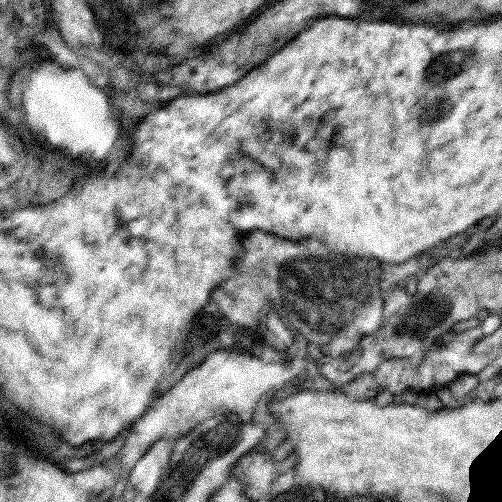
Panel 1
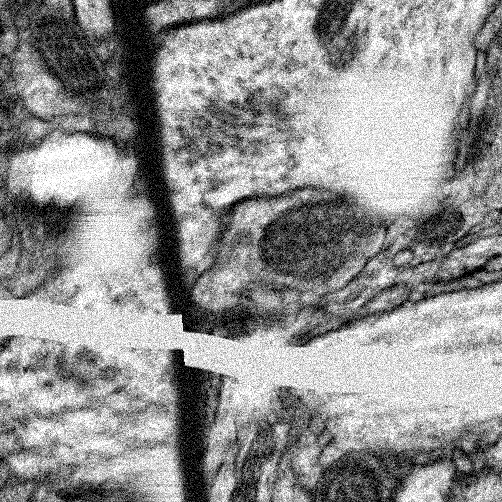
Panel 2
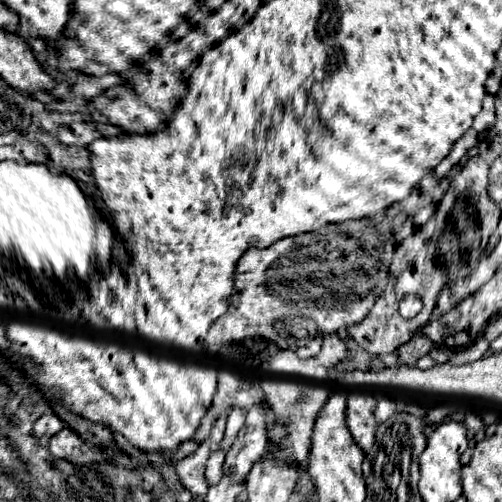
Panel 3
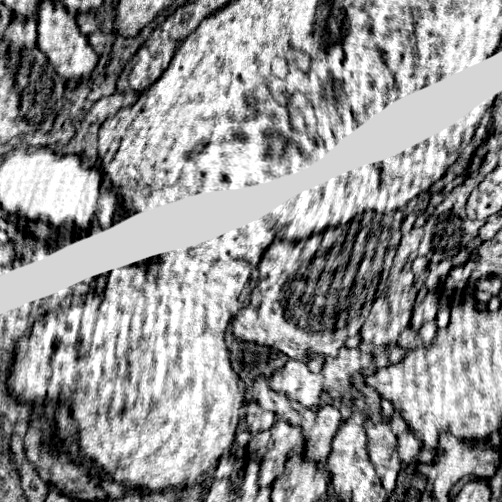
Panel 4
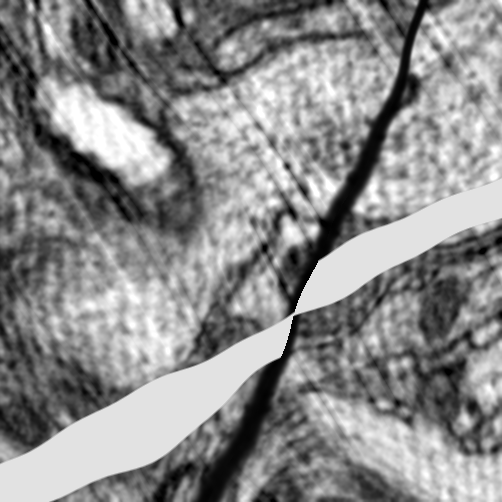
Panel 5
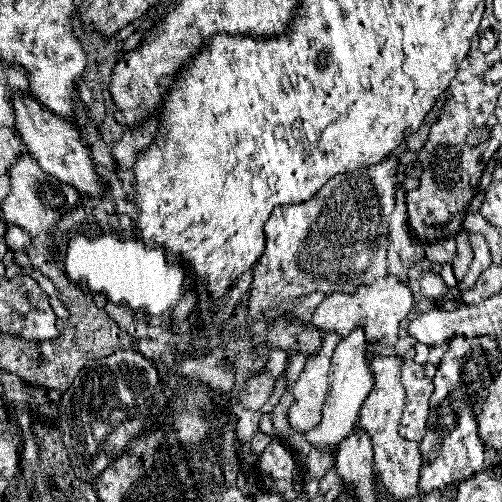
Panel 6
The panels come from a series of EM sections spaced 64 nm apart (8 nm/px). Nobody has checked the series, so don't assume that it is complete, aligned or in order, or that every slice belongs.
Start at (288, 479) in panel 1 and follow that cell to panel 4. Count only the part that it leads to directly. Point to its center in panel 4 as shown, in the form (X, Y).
(409, 445)

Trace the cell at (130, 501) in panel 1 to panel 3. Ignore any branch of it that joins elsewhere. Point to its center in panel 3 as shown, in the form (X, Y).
(249, 448)

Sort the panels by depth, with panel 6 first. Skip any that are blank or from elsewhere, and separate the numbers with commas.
6, 5, 4, 3, 2, 1

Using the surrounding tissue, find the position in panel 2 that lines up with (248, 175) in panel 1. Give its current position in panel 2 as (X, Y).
(209, 155)

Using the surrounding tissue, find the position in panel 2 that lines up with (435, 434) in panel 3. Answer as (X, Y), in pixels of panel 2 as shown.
(416, 476)

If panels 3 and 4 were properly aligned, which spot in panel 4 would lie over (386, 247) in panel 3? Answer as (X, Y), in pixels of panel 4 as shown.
(391, 246)

